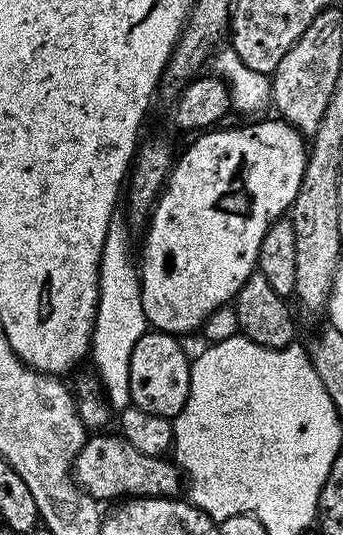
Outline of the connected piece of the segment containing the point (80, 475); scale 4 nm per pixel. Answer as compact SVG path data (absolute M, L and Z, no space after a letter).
M104 432L93 433L74 459L74 481L84 493L97 500L103 498L120 500L125 496L138 498L172 496L177 493L176 489L179 486L181 489L182 482L178 477L177 467L167 457L144 455L125 438L121 436L107 438L106 435Z

